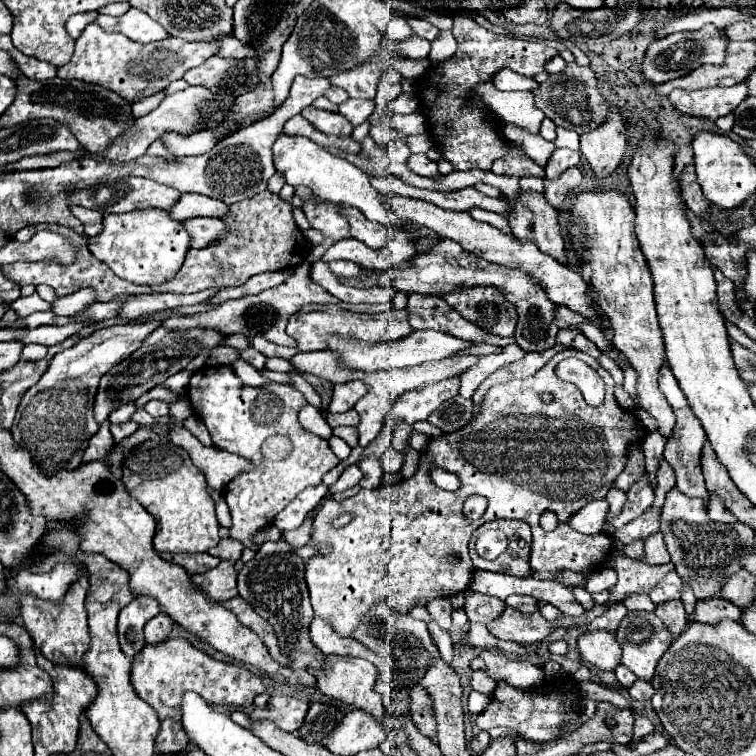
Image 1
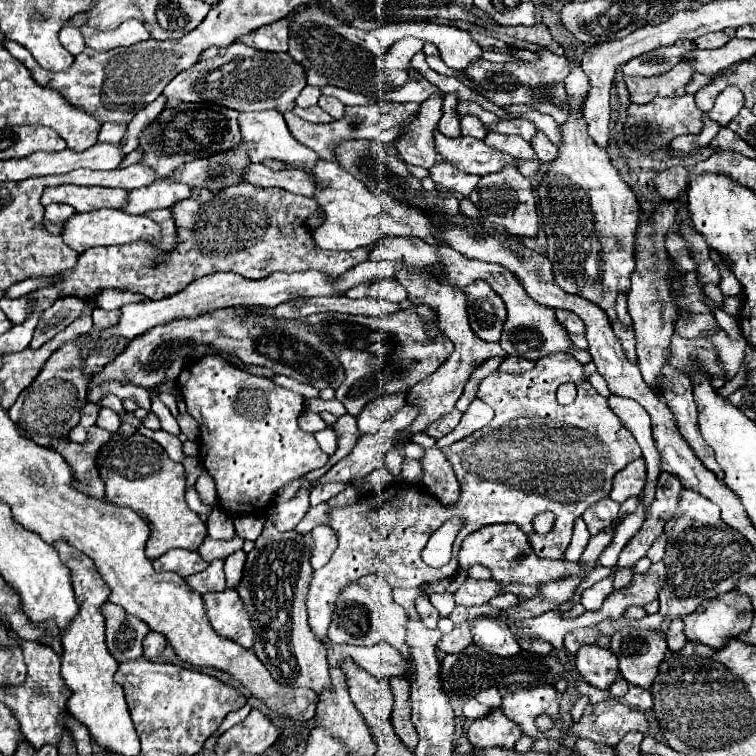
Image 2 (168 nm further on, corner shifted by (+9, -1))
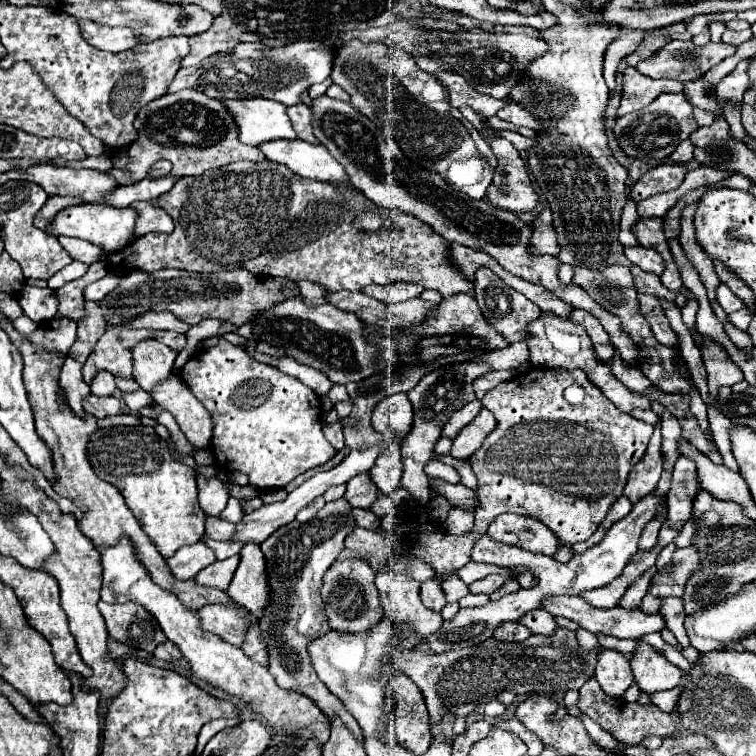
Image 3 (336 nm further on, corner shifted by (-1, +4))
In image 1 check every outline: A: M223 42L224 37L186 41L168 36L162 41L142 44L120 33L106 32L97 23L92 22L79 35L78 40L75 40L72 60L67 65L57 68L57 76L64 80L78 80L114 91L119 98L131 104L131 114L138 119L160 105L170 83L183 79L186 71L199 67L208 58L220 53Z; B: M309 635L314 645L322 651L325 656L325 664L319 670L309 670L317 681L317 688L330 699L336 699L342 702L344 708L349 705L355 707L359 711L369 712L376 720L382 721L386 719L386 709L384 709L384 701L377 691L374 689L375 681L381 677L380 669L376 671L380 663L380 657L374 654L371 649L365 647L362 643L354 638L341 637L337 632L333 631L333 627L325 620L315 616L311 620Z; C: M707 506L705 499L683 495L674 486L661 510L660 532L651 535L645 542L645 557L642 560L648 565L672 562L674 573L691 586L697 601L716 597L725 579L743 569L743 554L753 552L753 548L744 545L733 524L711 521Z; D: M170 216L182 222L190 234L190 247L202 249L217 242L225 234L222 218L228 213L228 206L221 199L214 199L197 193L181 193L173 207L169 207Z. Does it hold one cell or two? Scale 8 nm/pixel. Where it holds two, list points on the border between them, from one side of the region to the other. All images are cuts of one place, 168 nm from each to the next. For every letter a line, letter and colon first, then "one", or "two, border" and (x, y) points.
A: two, border (163, 92), (159, 90), (131, 104)
B: two, border (325, 656), (329, 654), (358, 656), (367, 659), (373, 665)
C: two, border (659, 533), (663, 536), (671, 561)
D: two, border (221, 219), (197, 216), (184, 218), (180, 221)

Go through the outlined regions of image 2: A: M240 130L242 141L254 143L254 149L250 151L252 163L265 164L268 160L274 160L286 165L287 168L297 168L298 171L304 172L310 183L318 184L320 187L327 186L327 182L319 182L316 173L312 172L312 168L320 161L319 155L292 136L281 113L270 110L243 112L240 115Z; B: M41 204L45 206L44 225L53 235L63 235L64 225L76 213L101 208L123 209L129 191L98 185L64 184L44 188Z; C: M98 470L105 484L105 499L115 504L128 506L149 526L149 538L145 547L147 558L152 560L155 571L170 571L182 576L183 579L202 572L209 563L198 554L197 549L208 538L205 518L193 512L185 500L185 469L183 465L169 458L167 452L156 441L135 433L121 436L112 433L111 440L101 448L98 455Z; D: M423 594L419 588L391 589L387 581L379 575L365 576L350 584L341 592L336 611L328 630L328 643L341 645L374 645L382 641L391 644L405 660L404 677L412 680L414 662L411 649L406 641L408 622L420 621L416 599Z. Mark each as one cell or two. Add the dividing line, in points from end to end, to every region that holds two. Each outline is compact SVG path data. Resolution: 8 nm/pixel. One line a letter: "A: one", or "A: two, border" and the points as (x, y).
A: one
B: two, border (45, 206), (51, 203), (65, 203), (70, 205), (76, 212)
C: two, border (196, 551), (184, 548), (169, 549), (152, 561)
D: two, border (392, 589), (392, 598), (406, 612), (410, 620)

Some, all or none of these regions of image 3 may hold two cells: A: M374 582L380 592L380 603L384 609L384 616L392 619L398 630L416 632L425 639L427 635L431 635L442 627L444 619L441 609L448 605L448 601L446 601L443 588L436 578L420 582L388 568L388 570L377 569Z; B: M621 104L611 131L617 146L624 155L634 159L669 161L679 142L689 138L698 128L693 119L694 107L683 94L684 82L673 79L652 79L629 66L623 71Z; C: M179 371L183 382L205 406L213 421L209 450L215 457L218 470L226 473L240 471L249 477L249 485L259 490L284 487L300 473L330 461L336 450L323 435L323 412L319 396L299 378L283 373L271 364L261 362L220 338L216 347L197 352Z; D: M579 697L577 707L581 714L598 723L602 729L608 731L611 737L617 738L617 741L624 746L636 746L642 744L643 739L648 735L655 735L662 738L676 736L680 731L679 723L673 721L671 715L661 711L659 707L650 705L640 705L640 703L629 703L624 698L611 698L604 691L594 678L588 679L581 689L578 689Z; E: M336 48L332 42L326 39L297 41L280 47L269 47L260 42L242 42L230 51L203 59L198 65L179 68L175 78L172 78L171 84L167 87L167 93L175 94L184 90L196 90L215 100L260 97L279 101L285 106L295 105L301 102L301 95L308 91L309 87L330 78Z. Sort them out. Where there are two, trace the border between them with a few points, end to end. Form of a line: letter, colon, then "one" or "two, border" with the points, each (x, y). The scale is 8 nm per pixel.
A: two, border (420, 582), (420, 600), (429, 608), (440, 612)
B: two, border (682, 92), (663, 92), (641, 109), (619, 116)
C: one
D: one
E: one

